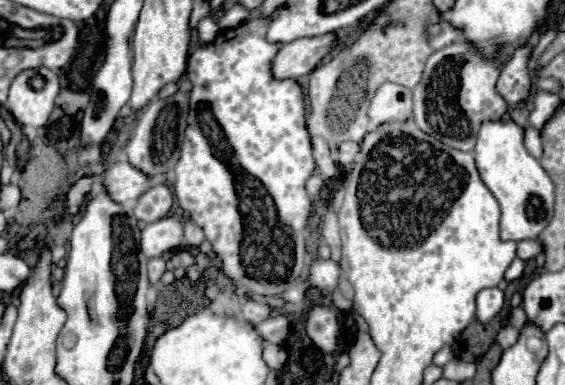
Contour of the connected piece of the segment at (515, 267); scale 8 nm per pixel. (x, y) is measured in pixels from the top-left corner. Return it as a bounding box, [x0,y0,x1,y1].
[504,259,524,281]

